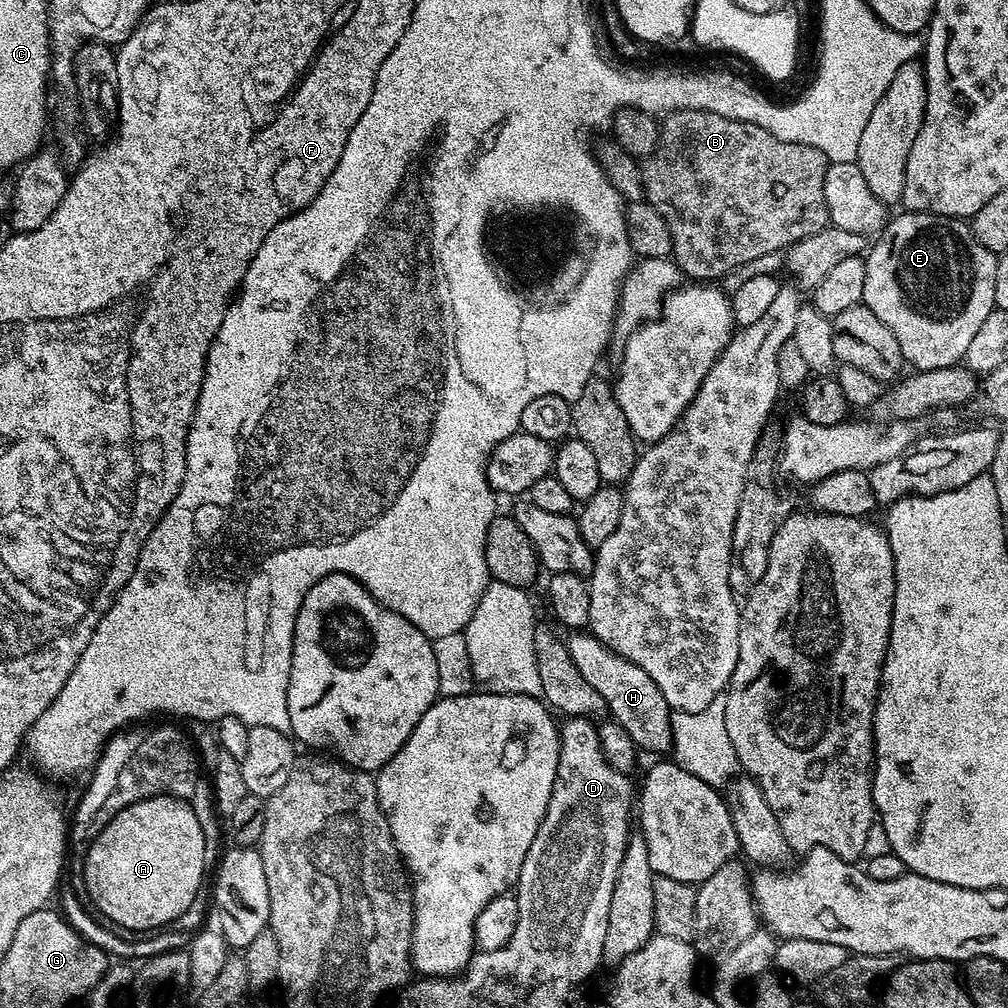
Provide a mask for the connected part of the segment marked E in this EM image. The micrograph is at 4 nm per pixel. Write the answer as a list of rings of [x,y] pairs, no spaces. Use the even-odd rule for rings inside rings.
[[[901,211],[901,216],[893,215],[884,231],[880,233],[876,244],[867,249],[864,265],[866,266],[866,286],[864,287],[864,299],[862,304],[873,312],[874,317],[882,322],[894,334],[901,346],[903,359],[913,364],[913,369],[922,372],[937,372],[939,368],[955,368],[965,359],[967,352],[970,350],[970,344],[975,338],[980,336],[983,324],[987,321],[987,316],[996,308],[996,266],[998,256],[995,252],[981,251],[980,256],[967,256],[960,249],[960,244],[954,237],[948,233],[947,223],[941,222],[937,217],[929,216],[926,212]]]

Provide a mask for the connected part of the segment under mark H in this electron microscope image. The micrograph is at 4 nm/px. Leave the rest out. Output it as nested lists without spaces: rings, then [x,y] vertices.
[[[576,632],[567,637],[568,653],[575,668],[585,683],[600,695],[601,701],[610,710],[611,719],[622,726],[637,746],[648,752],[664,752],[671,747],[670,730],[671,708],[662,698],[655,682],[641,667],[634,666],[629,660],[609,651],[603,643],[591,633]]]

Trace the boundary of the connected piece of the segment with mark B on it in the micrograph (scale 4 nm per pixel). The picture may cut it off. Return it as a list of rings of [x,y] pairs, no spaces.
[[[685,108],[673,111],[667,118],[669,120],[665,124],[663,122],[662,131],[659,133],[659,147],[656,149],[655,155],[649,156],[642,168],[642,196],[652,209],[665,220],[672,239],[671,259],[675,261],[685,277],[689,276],[692,279],[689,281],[723,281],[725,276],[743,269],[745,267],[743,264],[752,264],[755,260],[760,260],[763,256],[778,251],[779,248],[780,251],[787,250],[791,244],[810,238],[821,232],[823,228],[829,227],[828,207],[824,197],[824,179],[828,173],[830,161],[822,154],[822,150],[818,150],[814,146],[786,142],[758,125],[747,124],[741,120],[731,120],[720,114],[707,112],[704,108]]]

